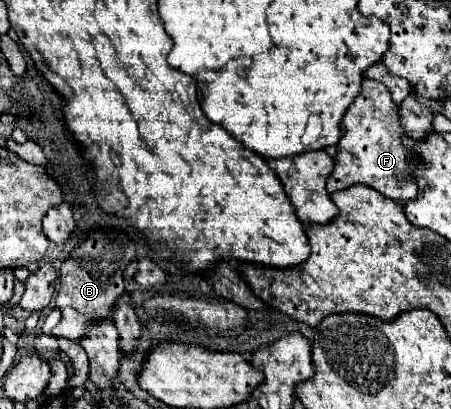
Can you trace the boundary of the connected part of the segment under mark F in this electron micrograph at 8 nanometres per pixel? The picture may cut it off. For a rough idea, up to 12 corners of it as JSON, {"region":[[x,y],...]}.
{"region":[[382,82],[346,110],[328,192],[416,198],[412,152]]}

